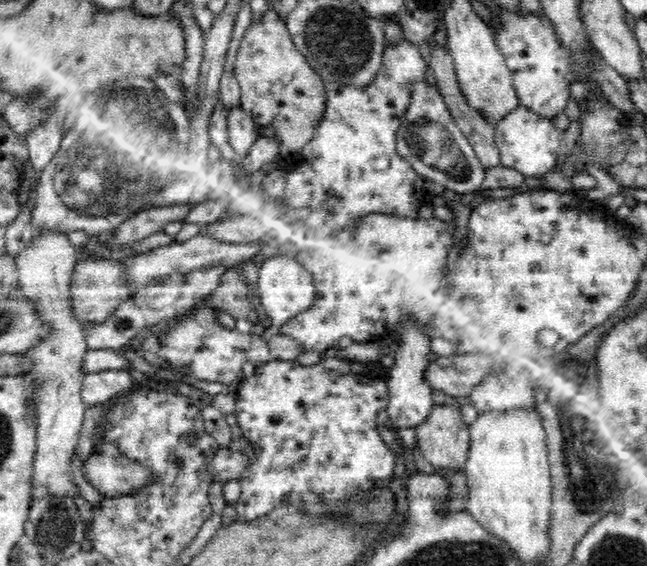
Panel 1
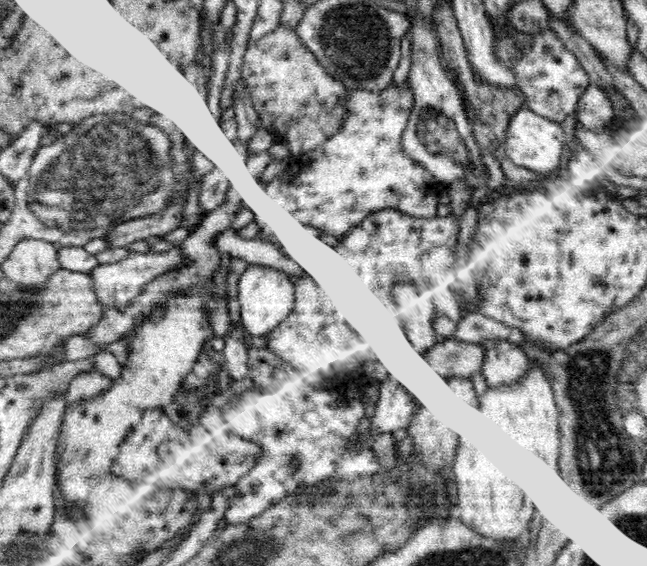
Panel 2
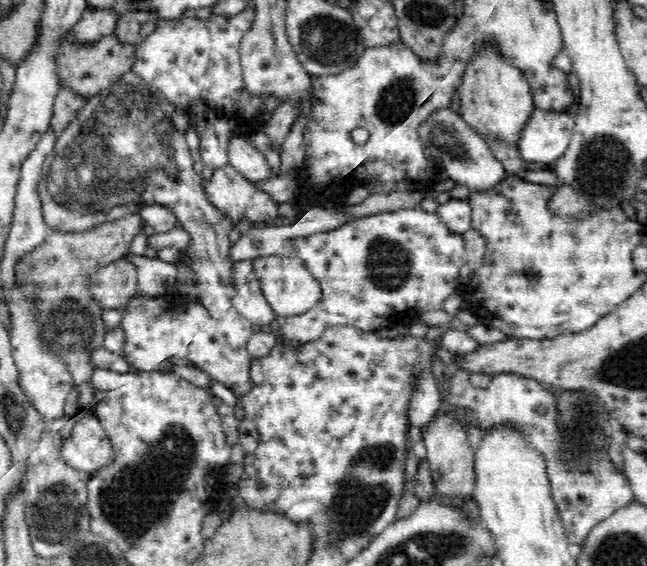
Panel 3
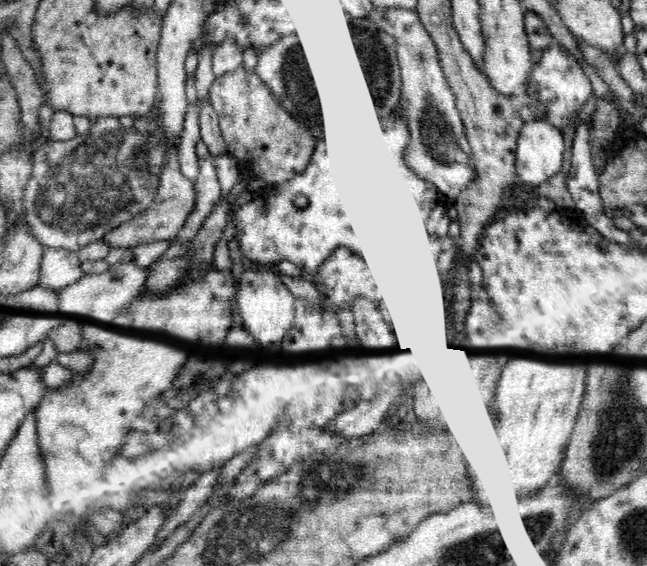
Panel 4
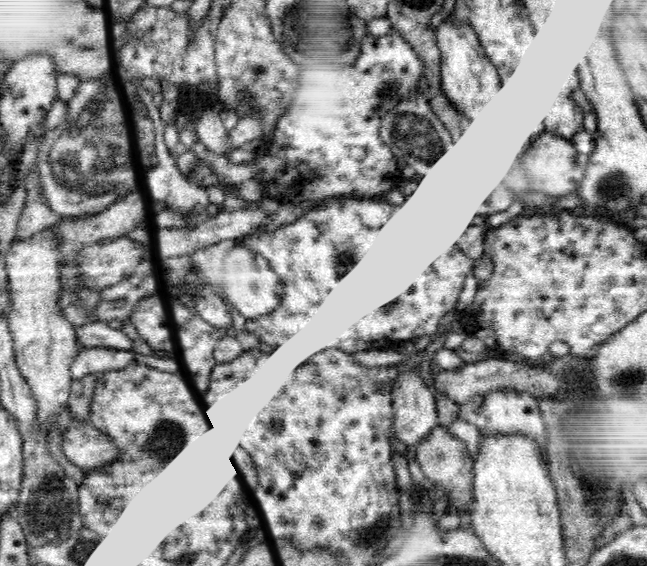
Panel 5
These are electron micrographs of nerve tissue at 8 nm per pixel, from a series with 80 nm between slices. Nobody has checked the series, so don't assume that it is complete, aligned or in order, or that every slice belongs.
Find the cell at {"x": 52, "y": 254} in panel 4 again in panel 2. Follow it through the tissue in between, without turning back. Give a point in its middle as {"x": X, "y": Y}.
{"x": 73, "y": 258}

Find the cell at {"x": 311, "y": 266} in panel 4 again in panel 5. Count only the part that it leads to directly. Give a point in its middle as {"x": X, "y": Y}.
{"x": 327, "y": 149}

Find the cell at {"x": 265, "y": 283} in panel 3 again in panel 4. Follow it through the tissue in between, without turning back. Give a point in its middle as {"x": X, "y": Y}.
{"x": 267, "y": 305}

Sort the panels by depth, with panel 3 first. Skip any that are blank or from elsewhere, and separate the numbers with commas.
3, 5, 1, 2, 4

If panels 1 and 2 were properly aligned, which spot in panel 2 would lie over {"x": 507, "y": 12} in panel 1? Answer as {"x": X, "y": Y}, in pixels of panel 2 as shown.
{"x": 510, "y": 16}

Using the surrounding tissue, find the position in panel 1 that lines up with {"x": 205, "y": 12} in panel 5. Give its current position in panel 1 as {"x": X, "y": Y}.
{"x": 231, "y": 16}

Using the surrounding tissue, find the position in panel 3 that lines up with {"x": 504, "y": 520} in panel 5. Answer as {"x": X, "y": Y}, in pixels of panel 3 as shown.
{"x": 503, "y": 491}

